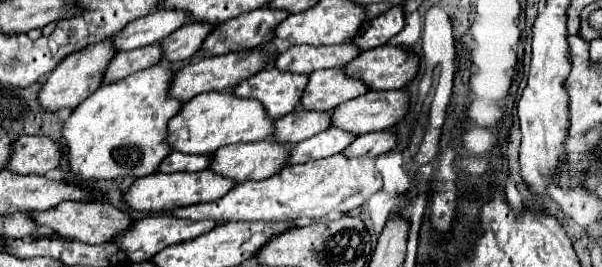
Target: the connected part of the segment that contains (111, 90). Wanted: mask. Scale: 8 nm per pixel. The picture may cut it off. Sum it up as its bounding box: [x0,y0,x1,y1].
[62,65,182,181]

